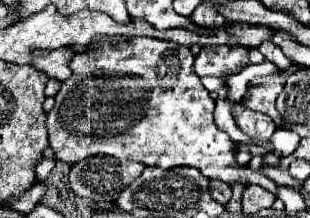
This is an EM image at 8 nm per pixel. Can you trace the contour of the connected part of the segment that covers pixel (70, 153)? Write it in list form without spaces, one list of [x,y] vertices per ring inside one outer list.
[[[131,38],[119,48],[101,42],[97,50],[75,54],[69,64],[73,74],[67,82],[63,80],[45,124],[55,158],[75,164],[93,154],[107,154],[159,168],[195,166],[211,180],[259,184],[277,194],[267,176],[235,160],[237,146],[213,124],[215,102],[199,80],[205,76],[227,80],[239,74],[247,66],[245,52],[247,47],[240,45],[204,46],[193,64],[187,46],[169,40]]]

